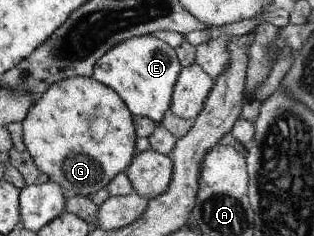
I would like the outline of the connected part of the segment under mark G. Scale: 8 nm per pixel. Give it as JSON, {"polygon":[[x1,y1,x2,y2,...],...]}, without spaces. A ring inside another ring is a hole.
{"polygon":[[74,76,50,84,46,92,42,92,30,104,20,124,22,144,34,166,38,172,42,172,44,178,58,184,65,194,86,197,100,190,116,173,124,171,136,154,132,115,114,90,110,90,92,77]]}

